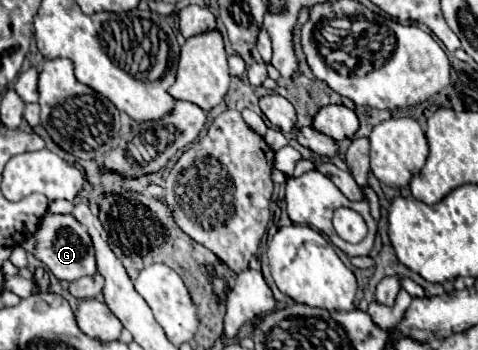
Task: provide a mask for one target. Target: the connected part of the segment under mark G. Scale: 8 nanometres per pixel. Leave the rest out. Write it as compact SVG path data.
M48 211L42 217L36 233L22 243L22 249L26 253L32 253L58 279L76 281L84 275L94 275L96 273L96 253L94 253L92 239L90 239L88 231L72 215L62 215L62 213L50 213Z

